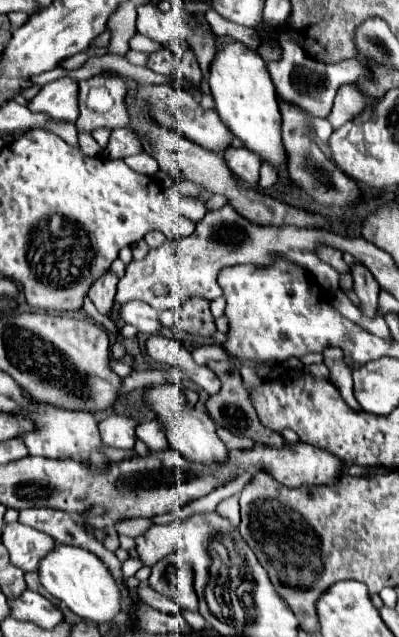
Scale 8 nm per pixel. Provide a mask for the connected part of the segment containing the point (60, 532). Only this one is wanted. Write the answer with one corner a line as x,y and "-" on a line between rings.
29,508
19,512
19,522
33,526
41,532
47,532
49,536
53,536
53,540
57,540
57,544
71,544
71,546
81,546
91,550
109,566
109,570
115,574
117,582
121,584
123,576
121,576
121,562
117,560
117,556
105,550
103,542
97,542
97,538
87,534
87,530
81,528
71,514
65,514
63,510
31,510

